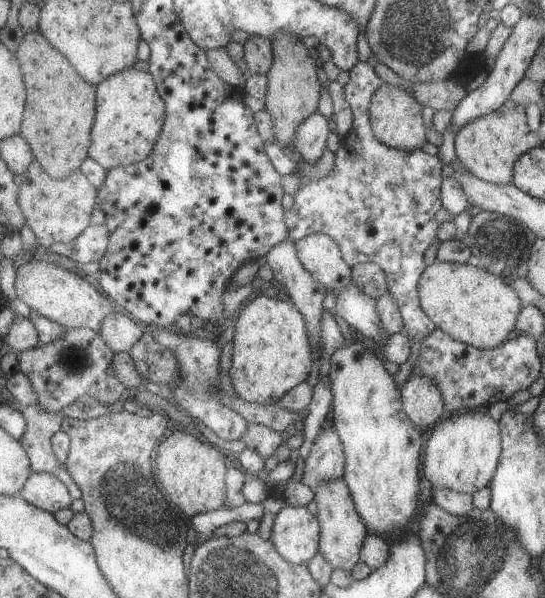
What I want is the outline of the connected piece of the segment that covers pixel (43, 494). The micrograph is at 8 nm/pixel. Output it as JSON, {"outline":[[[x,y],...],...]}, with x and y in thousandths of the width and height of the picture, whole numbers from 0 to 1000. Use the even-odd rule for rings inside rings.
{"outline":[[[61,789],[37,824],[53,841],[103,860],[130,848],[130,831],[123,811],[90,789]]]}

